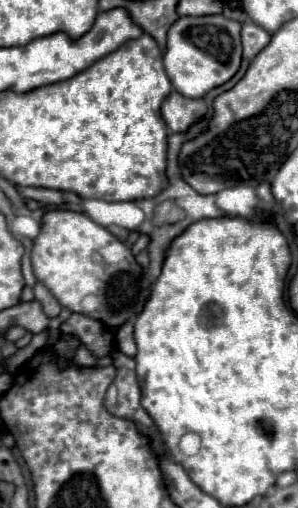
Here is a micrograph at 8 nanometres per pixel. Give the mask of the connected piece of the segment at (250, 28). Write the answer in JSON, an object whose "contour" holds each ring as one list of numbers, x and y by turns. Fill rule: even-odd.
{"contour":[[244,22,242,24,242,46,244,46,244,58,252,60,256,58,270,42,272,34,268,34,266,30,262,30,258,24,254,22]]}

